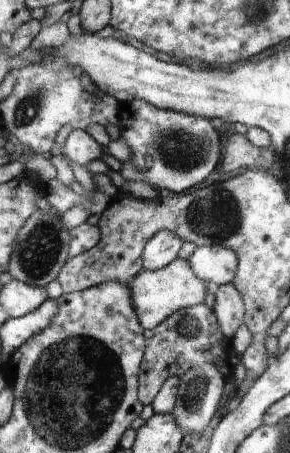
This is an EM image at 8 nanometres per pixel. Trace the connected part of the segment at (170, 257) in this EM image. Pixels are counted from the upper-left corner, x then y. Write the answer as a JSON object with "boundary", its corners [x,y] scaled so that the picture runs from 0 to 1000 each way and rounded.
{"boundary":[[[583,508],[541,512],[493,543],[486,578],[497,596],[528,598],[569,592],[614,570],[614,556],[634,532]]]}

